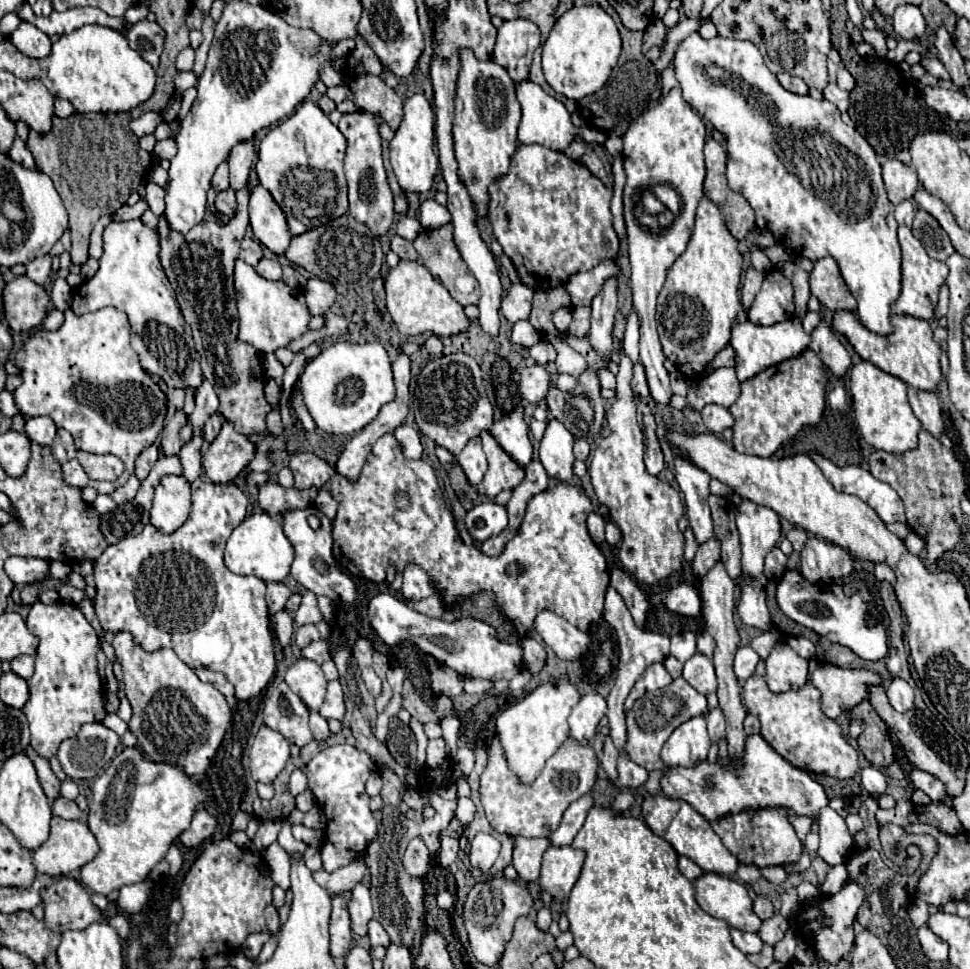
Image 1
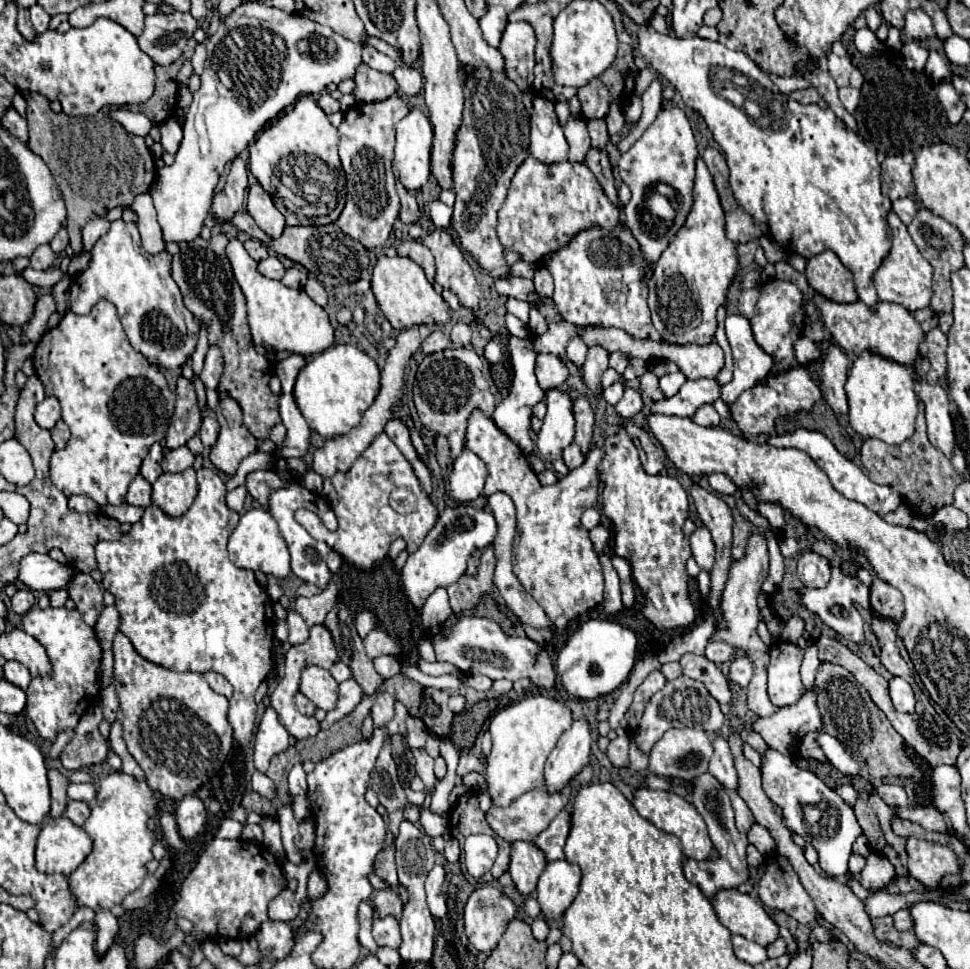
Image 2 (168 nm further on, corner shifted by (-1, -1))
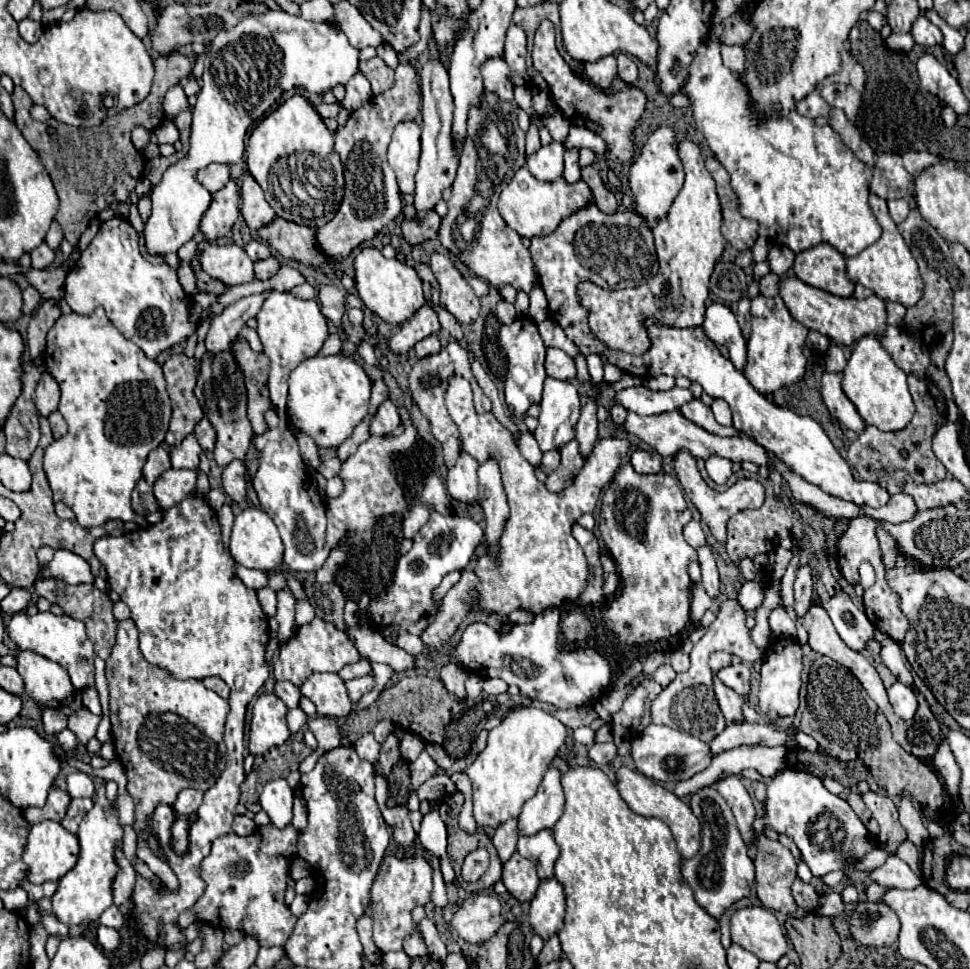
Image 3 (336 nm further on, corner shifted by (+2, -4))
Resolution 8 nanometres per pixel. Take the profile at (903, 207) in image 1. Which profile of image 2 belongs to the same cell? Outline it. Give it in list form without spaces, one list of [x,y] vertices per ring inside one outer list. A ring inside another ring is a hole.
[[[900,198],[900,200],[896,200],[896,202],[892,202],[894,204],[894,212],[898,214],[898,218],[908,226],[910,222],[912,222],[912,218],[914,218],[914,214],[916,214],[916,202],[914,202],[914,198]]]

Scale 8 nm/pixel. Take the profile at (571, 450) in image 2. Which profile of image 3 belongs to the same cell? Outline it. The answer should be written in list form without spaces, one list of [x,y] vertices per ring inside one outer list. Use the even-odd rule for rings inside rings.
[[[547,451],[547,453],[543,453],[543,457],[541,457],[539,469],[541,469],[541,471],[545,471],[545,473],[549,475],[549,473],[553,473],[553,471],[557,469],[559,461],[561,461],[561,455],[559,455],[559,451]]]

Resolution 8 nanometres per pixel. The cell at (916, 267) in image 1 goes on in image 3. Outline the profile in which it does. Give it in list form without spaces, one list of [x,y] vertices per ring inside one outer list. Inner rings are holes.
[[[869,193],[869,207],[873,209],[881,229],[883,229],[883,235],[877,243],[869,245],[867,249],[863,249],[859,255],[853,255],[853,257],[847,257],[847,267],[845,267],[845,273],[847,277],[853,281],[853,283],[861,283],[865,285],[867,289],[871,289],[877,297],[881,299],[889,299],[889,301],[897,301],[905,307],[911,307],[915,305],[919,299],[921,299],[921,293],[923,293],[923,279],[919,275],[919,269],[917,269],[917,263],[913,261],[911,253],[909,253],[909,247],[905,245],[901,233],[897,231],[897,225],[893,223],[893,219],[889,217],[889,211],[887,211],[887,205],[885,205],[885,199],[877,197],[875,193]]]

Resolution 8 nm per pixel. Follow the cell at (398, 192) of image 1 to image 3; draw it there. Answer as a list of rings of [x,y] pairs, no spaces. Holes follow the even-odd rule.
[[[431,211],[425,221],[417,221],[417,219],[411,219],[411,221],[409,221],[409,219],[405,219],[403,225],[401,225],[401,229],[403,229],[403,239],[405,239],[411,247],[417,247],[417,245],[421,245],[421,243],[427,241],[427,239],[437,237],[439,225],[441,225],[441,217],[439,217],[435,211]]]

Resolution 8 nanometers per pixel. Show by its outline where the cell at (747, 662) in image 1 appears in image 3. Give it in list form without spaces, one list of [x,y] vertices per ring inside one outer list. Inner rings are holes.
[[[733,661],[729,667],[723,667],[717,677],[741,697],[747,697],[751,691],[751,669],[741,661]]]

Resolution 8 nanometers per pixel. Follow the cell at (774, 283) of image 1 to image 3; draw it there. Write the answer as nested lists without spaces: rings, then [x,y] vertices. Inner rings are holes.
[[[755,297],[751,299],[751,315],[753,315],[753,331],[747,343],[747,365],[745,375],[751,385],[765,395],[775,393],[783,385],[793,385],[805,377],[807,357],[803,355],[803,347],[807,341],[809,329],[797,323],[781,297]]]

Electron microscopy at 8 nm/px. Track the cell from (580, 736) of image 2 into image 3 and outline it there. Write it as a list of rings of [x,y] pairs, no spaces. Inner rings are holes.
[[[549,765],[541,789],[537,789],[537,793],[523,805],[517,823],[519,835],[535,835],[543,829],[551,829],[563,815],[563,807],[565,795],[561,787],[561,771]]]

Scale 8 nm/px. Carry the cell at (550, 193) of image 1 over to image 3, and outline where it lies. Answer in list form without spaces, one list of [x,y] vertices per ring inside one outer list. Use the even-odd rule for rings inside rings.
[[[521,167],[519,171],[515,171],[509,185],[499,195],[499,213],[503,215],[503,219],[511,229],[515,229],[521,237],[531,239],[537,235],[551,233],[563,221],[563,217],[569,217],[569,213],[575,213],[577,209],[589,203],[593,203],[593,195],[589,193],[589,187],[585,185],[585,181],[577,181],[573,185],[569,185],[565,179],[543,183],[543,181],[537,181],[527,171],[527,167]]]

